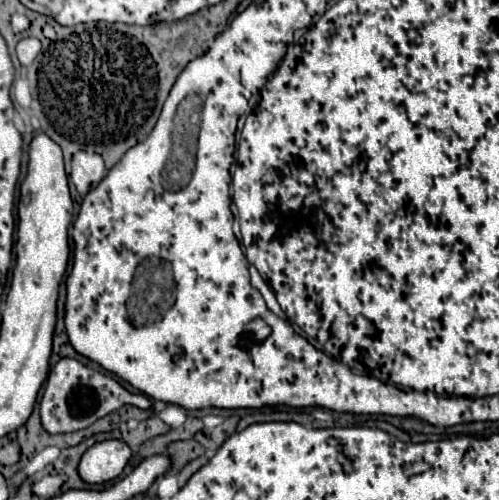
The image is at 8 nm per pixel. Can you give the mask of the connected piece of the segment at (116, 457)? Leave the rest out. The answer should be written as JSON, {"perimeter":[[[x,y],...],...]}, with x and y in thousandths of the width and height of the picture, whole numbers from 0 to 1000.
{"perimeter":[[[206,880],[182,892],[162,924],[158,948],[178,968],[206,968],[230,960],[263,916],[263,896],[246,880]]]}

